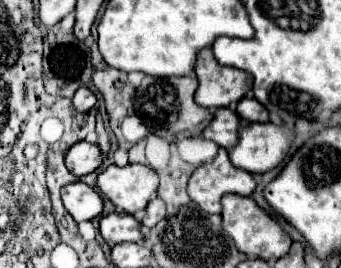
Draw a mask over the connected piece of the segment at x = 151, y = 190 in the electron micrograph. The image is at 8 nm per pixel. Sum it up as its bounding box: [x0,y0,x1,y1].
[97,164,159,214]

